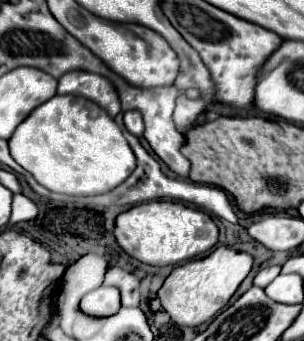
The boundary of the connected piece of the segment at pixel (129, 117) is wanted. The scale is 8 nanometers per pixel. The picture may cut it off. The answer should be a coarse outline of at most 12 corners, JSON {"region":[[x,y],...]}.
{"region":[[138,110],[124,112],[124,126],[138,138],[144,120]]}

